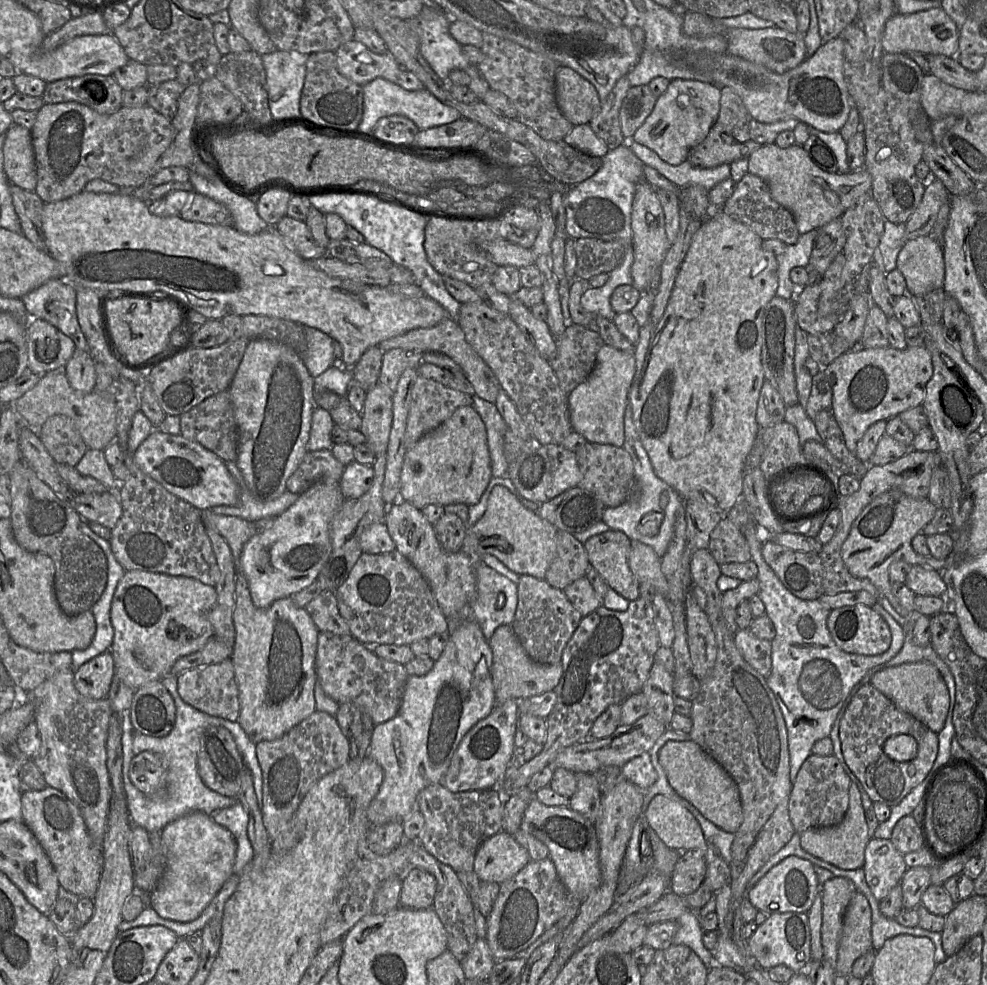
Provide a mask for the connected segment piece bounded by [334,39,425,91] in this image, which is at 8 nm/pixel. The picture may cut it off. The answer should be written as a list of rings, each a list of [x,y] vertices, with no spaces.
[[[355,39],[341,44],[334,53],[339,73],[360,86],[375,78],[383,78],[409,91],[425,88],[423,83],[412,72],[401,67],[392,55],[373,53]]]

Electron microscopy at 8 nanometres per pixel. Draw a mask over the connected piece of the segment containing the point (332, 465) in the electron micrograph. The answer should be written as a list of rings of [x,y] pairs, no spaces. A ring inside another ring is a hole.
[[[331,449],[307,451],[299,467],[287,480],[286,490],[294,494],[301,494],[319,481],[339,483],[344,470],[345,466],[334,457]]]

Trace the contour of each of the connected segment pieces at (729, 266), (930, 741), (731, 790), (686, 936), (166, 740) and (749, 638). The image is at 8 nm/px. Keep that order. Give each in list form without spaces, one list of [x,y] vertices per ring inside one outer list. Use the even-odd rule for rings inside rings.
[[[720,209],[714,210],[711,216],[702,223],[693,236],[675,280],[665,312],[651,335],[640,375],[638,377],[635,375],[629,392],[629,404],[632,407],[634,423],[656,475],[672,487],[683,499],[688,499],[692,493],[711,495],[716,502],[717,508],[723,513],[729,512],[742,499],[746,459],[760,429],[756,421],[756,411],[760,390],[765,380],[761,363],[761,317],[764,307],[776,296],[778,288],[776,256],[763,249],[762,241],[763,239],[749,227],[726,215]]]
[[[871,683],[864,685],[853,697],[840,723],[839,737],[847,766],[858,778],[873,802],[893,807],[917,787],[928,775],[939,748],[938,733],[912,715],[900,710]],[[909,735],[917,743],[917,755],[906,762],[889,758],[883,751],[887,739]]]
[[[691,740],[668,741],[659,750],[658,760],[670,786],[681,798],[691,803],[719,829],[735,834],[743,820],[739,791],[719,763]]]
[[[687,910],[677,920],[677,931],[672,939],[672,945],[689,947],[710,968],[713,966],[713,955],[706,950],[702,943],[703,930],[701,929],[696,911]]]
[[[169,674],[164,678],[162,678],[161,680],[164,687],[168,690],[168,692],[172,696],[175,703],[176,719],[175,719],[174,726],[172,730],[169,732],[169,734],[164,737],[153,737],[153,736],[141,734],[139,732],[135,732],[133,737],[133,753],[134,755],[137,755],[137,754],[140,754],[141,752],[149,751],[149,752],[158,754],[165,762],[166,779],[165,779],[165,784],[161,789],[159,789],[152,795],[145,795],[134,786],[134,784],[130,780],[129,775],[123,776],[123,783],[124,783],[124,788],[126,792],[126,798],[127,798],[127,808],[129,811],[130,821],[132,822],[132,825],[140,826],[144,828],[148,833],[161,832],[169,823],[189,813],[200,811],[200,812],[204,812],[207,815],[211,815],[215,810],[227,808],[240,802],[239,800],[237,800],[236,797],[223,796],[209,789],[203,783],[198,773],[197,754],[198,754],[198,749],[200,744],[200,737],[204,732],[204,730],[210,726],[223,726],[227,730],[229,730],[229,732],[233,736],[237,749],[242,756],[244,765],[252,773],[253,785],[254,785],[254,790],[257,797],[257,802],[259,807],[262,809],[260,797],[261,797],[261,791],[263,786],[263,777],[262,777],[262,770],[256,754],[256,743],[254,743],[247,736],[242,726],[237,721],[231,722],[223,718],[210,716],[206,713],[203,713],[193,708],[189,704],[185,703],[180,697],[177,690],[177,676]]]
[[[749,629],[738,630],[735,644],[745,661],[767,678],[772,668],[772,641],[757,638]]]

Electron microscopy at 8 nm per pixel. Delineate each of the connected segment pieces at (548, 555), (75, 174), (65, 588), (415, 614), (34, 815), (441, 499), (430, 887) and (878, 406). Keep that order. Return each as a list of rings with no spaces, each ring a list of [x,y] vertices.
[[[497,485],[491,491],[487,509],[481,519],[466,529],[462,550],[471,557],[493,555],[519,576],[545,579],[556,554],[557,529],[526,507],[506,487]]]
[[[63,102],[57,104],[44,104],[39,110],[36,122],[31,129],[33,148],[35,152],[35,160],[37,167],[37,186],[35,188],[35,193],[45,203],[57,202],[60,200],[72,197],[84,190],[85,185],[93,179],[101,179],[111,184],[115,184],[120,187],[118,193],[133,193],[134,189],[139,189],[141,186],[147,183],[147,180],[153,174],[153,168],[159,159],[159,157],[164,153],[164,151],[170,145],[173,139],[173,125],[171,120],[157,112],[151,106],[144,105],[140,107],[124,107],[122,106],[117,112],[112,114],[100,114],[95,110],[77,102]]]
[[[24,459],[16,463],[7,475],[14,539],[30,553],[51,557],[55,565],[55,595],[67,616],[90,611],[107,584],[108,564],[103,550],[82,531],[82,522],[85,521],[78,512],[44,483]]]
[[[397,550],[386,554],[362,553],[345,582],[336,590],[338,610],[351,635],[367,646],[381,644],[408,645],[421,639],[449,632],[449,619],[435,600],[421,573]]]
[[[46,786],[39,791],[27,791],[21,795],[21,810],[24,824],[31,830],[50,859],[59,885],[79,897],[93,898],[100,882],[103,853],[102,847],[90,837],[79,809],[59,790]]]
[[[462,406],[406,451],[398,500],[410,503],[419,510],[432,504],[475,505],[480,501],[491,477],[485,423],[473,406]]]
[[[409,868],[403,876],[400,905],[415,910],[432,907],[437,881],[429,872],[420,868]]]
[[[924,345],[902,350],[891,346],[857,347],[841,354],[823,370],[832,387],[831,411],[851,453],[855,453],[858,442],[871,424],[921,405],[926,384],[933,374],[931,354]]]

